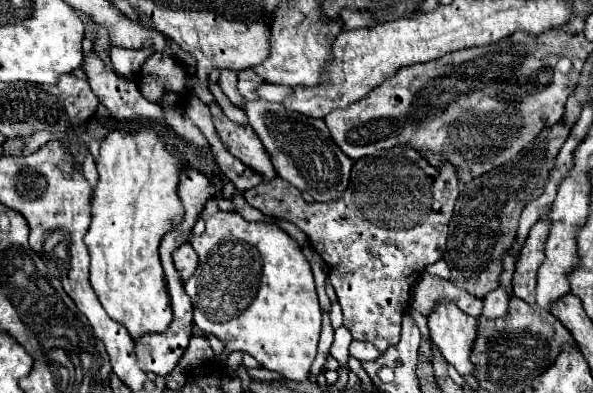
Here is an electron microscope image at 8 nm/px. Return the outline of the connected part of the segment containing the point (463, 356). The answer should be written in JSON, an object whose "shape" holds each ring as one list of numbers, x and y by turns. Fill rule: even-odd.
{"shape":[[441,303,435,307,435,311,427,317,429,319,429,333,431,341,441,349,443,357,461,373,475,377,477,365,471,363,471,351,477,337,477,317,465,315,461,309,457,309,455,303]]}

